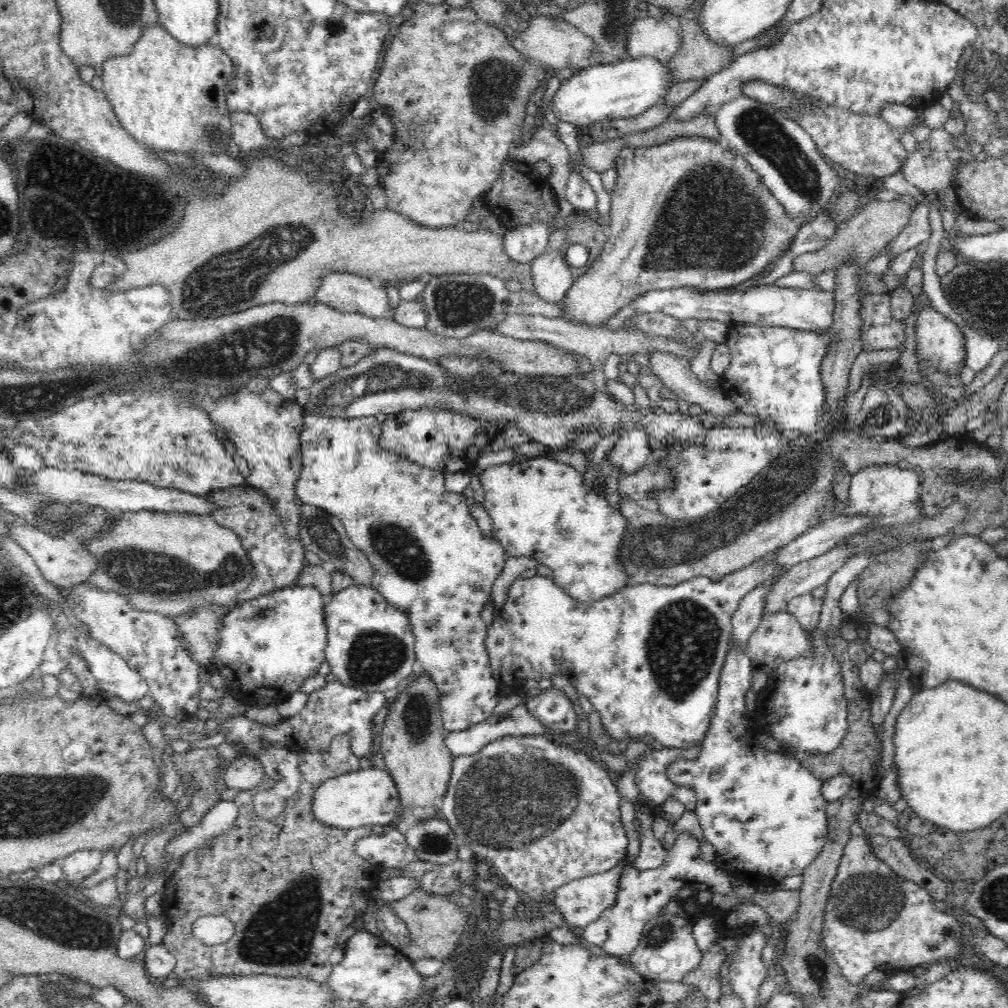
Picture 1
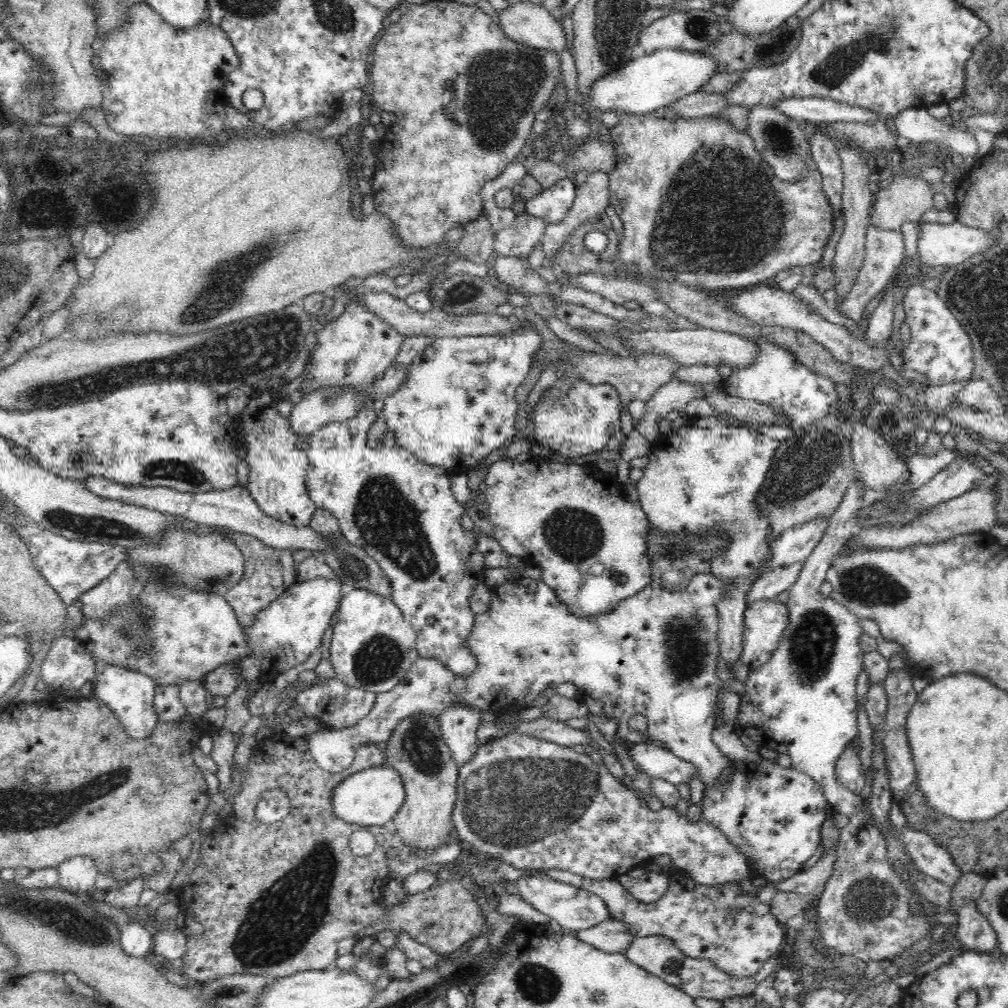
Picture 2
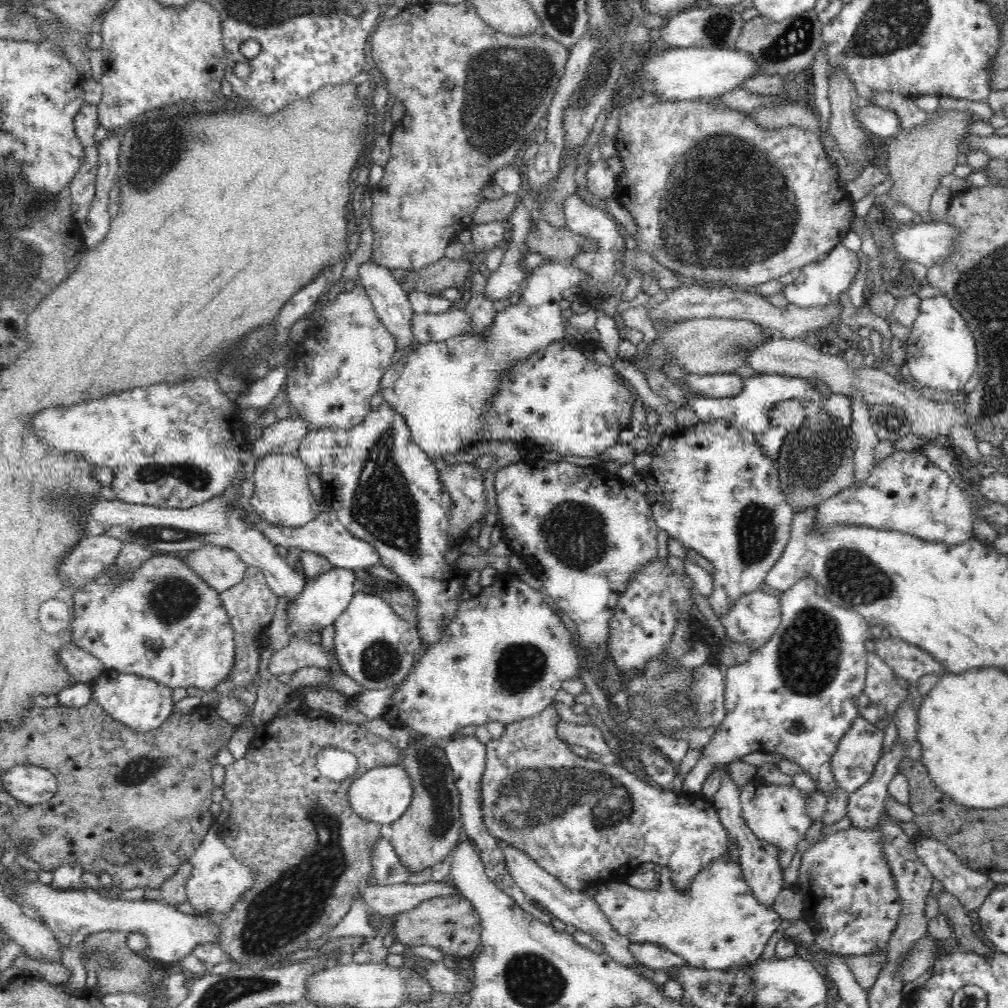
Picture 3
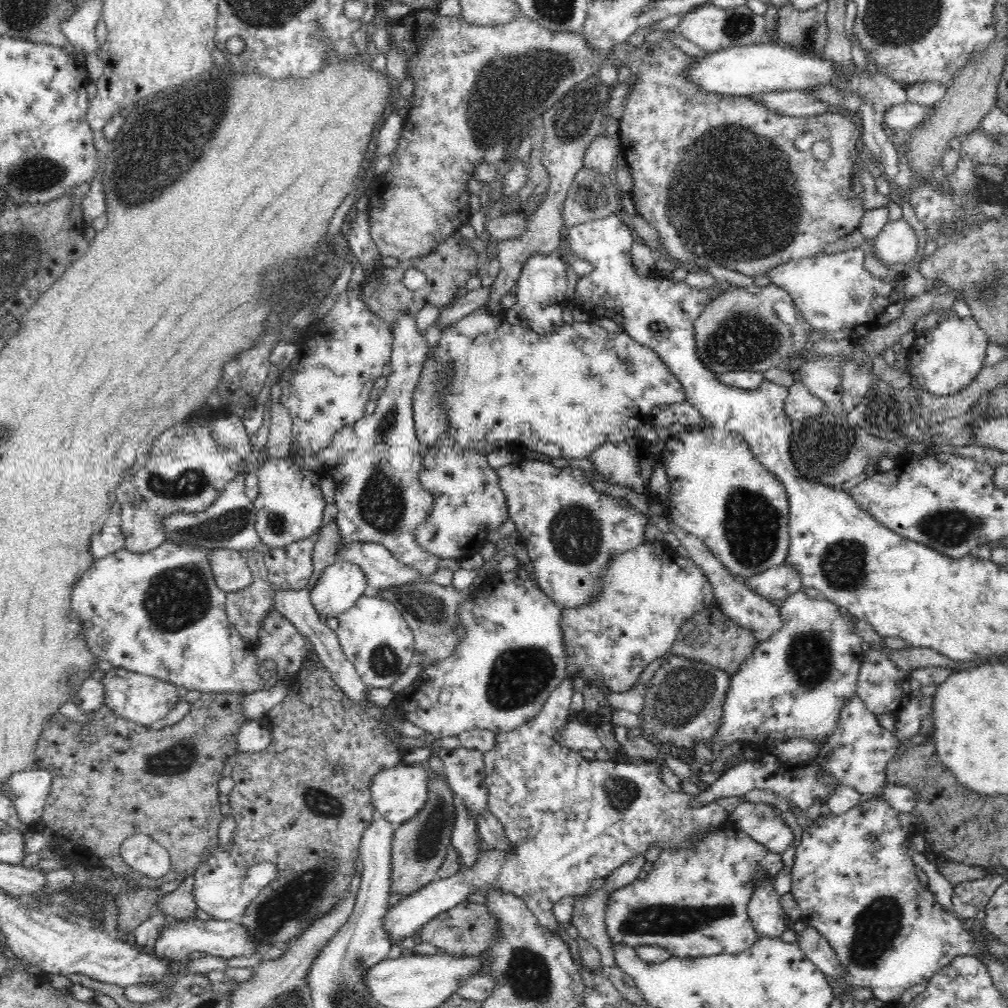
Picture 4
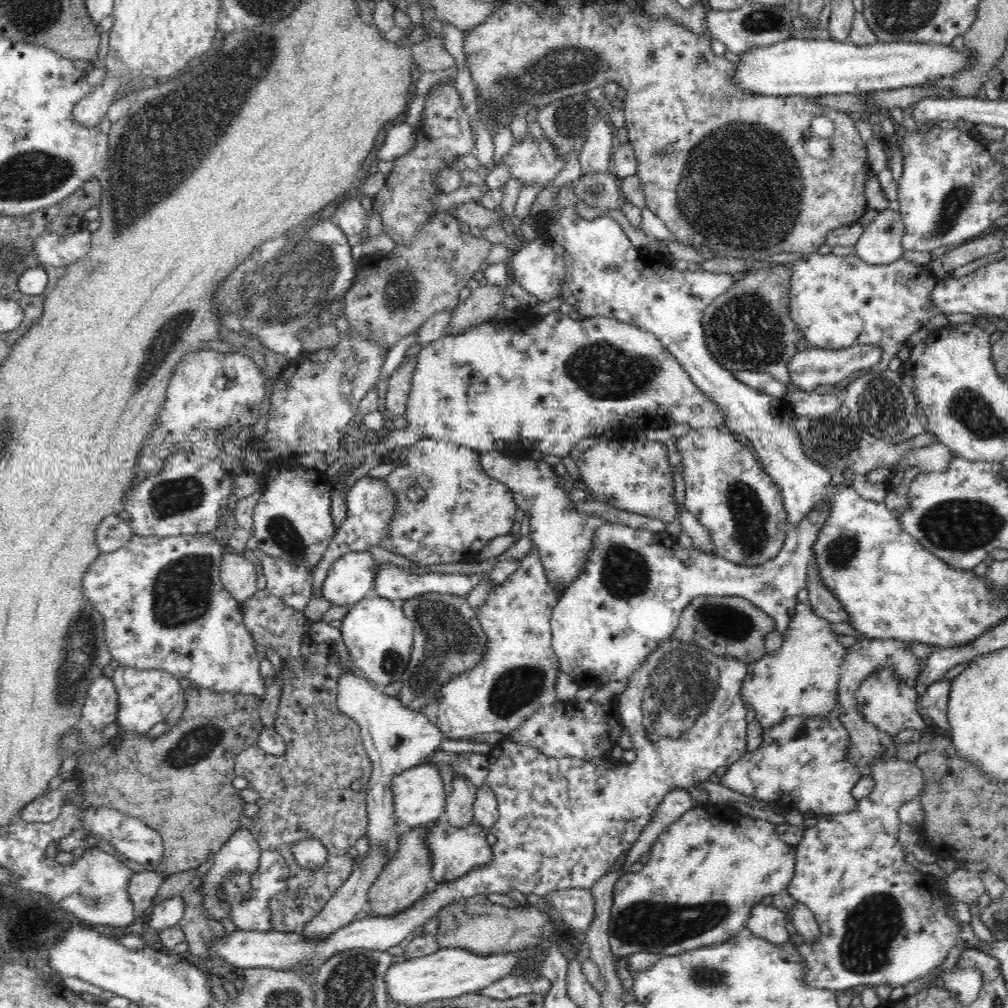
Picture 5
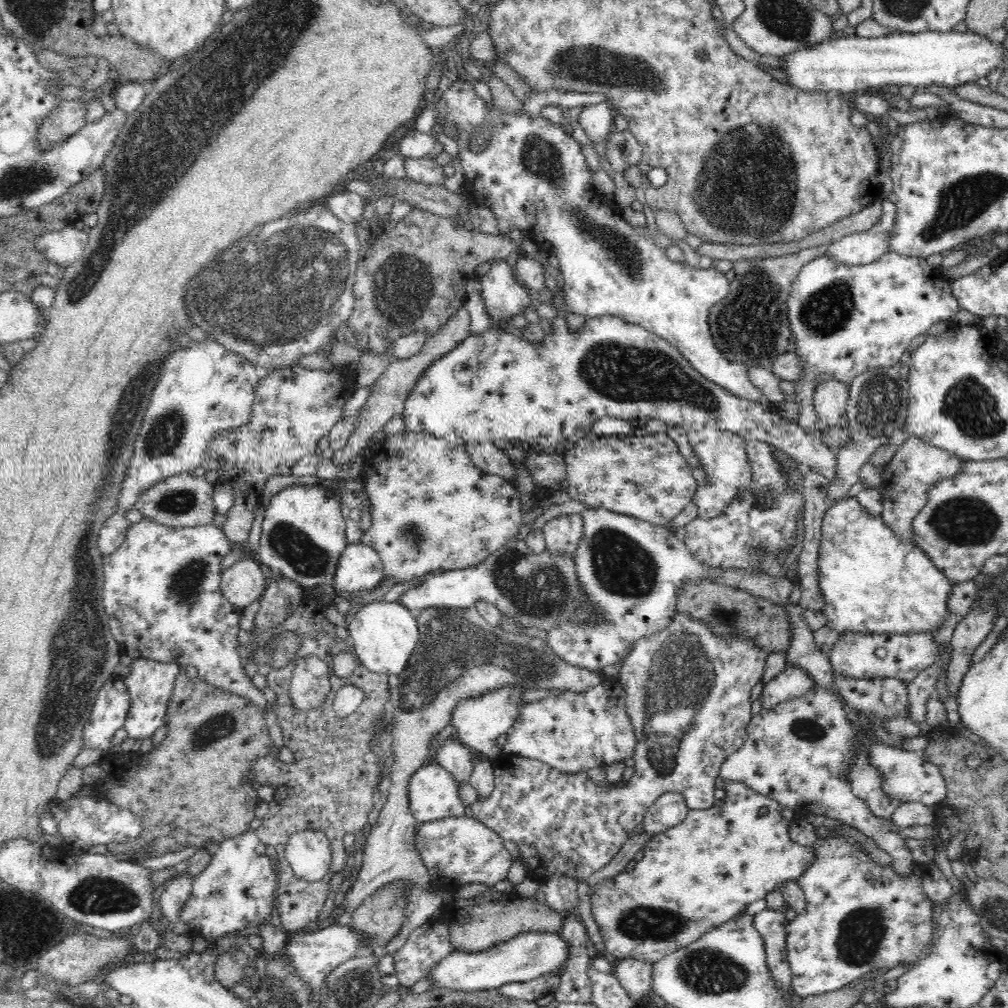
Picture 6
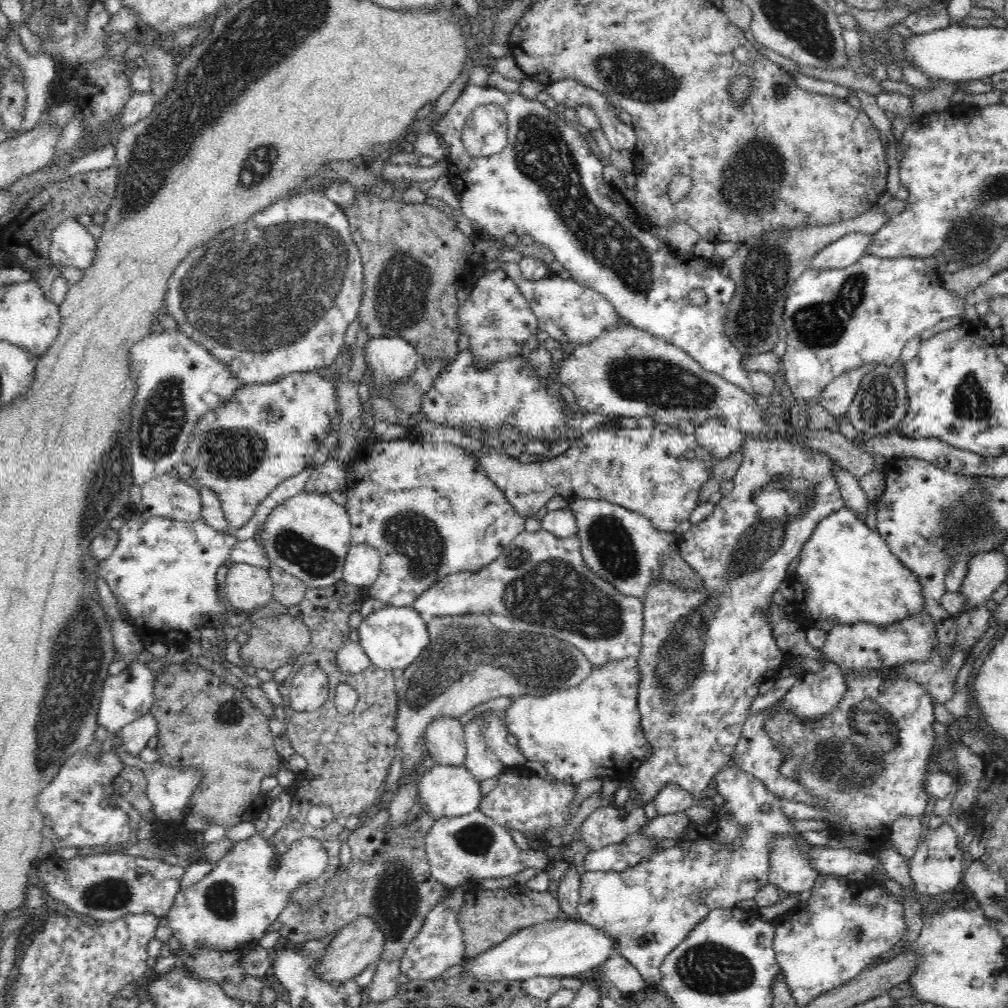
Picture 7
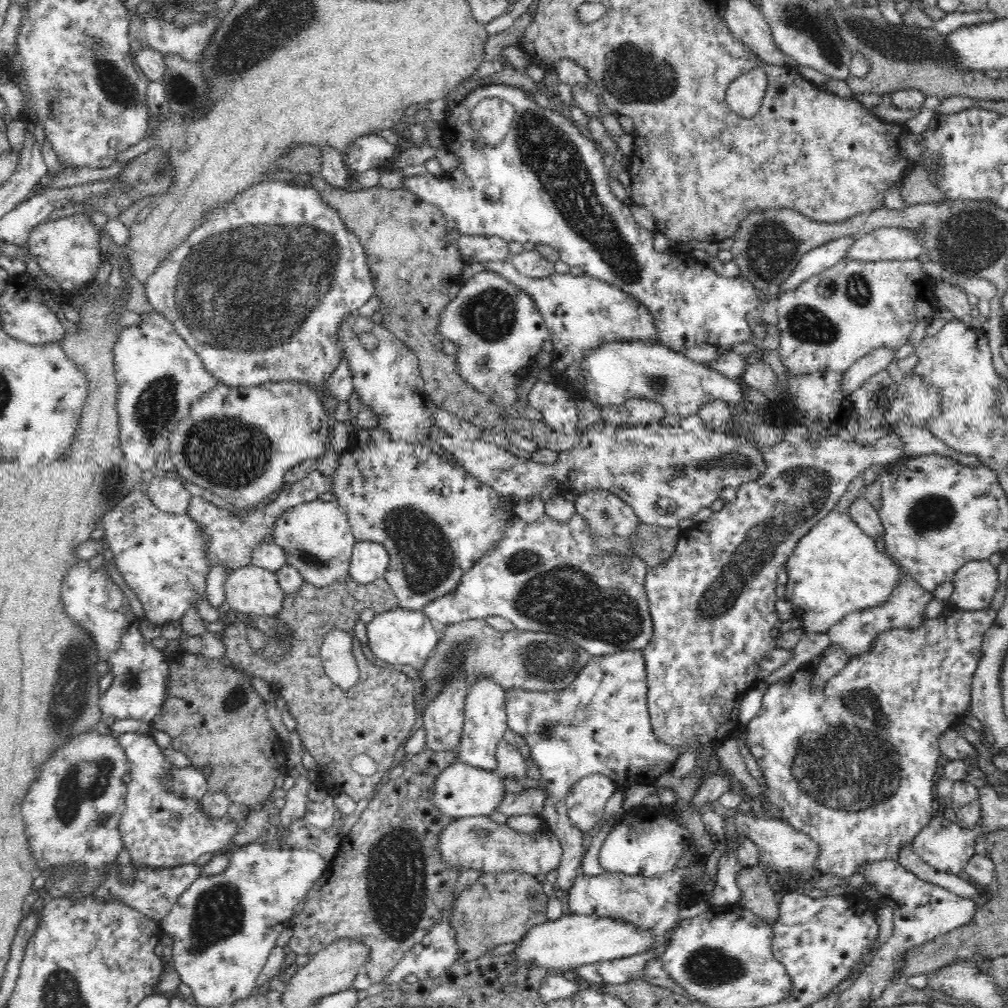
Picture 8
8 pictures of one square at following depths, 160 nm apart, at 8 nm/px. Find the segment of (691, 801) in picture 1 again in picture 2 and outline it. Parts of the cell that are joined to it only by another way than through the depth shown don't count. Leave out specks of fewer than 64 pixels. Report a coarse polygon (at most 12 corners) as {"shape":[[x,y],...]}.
{"shape":[[652,742],[628,754],[651,780],[688,785],[699,774],[692,763]]}

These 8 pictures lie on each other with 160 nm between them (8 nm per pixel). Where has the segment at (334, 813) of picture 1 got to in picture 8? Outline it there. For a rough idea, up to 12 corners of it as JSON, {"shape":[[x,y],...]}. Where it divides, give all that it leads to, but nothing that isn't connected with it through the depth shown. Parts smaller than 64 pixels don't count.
{"shape":[[460,760],[433,786],[434,804],[453,818],[492,814],[504,777]]}

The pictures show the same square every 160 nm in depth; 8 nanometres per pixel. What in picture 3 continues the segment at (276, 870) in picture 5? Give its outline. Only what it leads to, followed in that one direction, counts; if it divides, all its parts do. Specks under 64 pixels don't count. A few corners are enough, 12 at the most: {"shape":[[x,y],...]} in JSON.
{"shape":[[212,826],[193,852],[187,900],[227,911],[254,882]]}

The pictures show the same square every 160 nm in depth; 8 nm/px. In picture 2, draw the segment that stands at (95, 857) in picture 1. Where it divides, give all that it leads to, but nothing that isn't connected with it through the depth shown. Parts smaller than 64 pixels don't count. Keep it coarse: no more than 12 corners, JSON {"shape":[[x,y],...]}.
{"shape":[[80,855],[56,867],[58,886],[87,896],[99,874]]}

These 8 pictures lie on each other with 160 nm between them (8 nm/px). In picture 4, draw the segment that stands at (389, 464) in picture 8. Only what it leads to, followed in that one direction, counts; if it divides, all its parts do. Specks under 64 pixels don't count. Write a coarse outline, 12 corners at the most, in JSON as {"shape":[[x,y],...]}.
{"shape":[[486,454],[422,456],[434,508],[414,534],[440,559],[478,553],[509,519]]}

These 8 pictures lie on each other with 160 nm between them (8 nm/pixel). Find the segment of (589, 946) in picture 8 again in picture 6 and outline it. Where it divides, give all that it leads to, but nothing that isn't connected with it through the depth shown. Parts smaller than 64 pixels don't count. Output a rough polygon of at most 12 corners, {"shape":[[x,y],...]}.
{"shape":[[522,932],[454,951],[427,974],[436,988],[488,990],[557,973],[558,932]]}

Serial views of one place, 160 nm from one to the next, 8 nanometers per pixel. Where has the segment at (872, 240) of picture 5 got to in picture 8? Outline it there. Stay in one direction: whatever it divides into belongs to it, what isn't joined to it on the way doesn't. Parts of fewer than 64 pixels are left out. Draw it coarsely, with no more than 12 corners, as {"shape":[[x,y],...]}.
{"shape":[[856,236],[804,254],[780,294],[846,260]]}

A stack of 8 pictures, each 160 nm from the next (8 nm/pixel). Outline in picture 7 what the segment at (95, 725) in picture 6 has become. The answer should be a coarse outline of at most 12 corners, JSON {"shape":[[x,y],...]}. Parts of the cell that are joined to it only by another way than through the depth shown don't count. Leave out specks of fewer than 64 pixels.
{"shape":[[134,660],[106,679],[98,727],[119,733],[148,713],[156,677]]}

